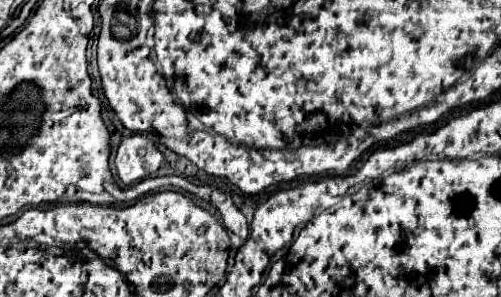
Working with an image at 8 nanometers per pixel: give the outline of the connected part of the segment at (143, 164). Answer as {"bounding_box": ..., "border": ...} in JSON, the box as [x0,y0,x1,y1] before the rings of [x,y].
{"bounding_box":[115,134,161,186],"border":[[[141,134],[123,138],[115,154],[117,176],[124,186],[133,186],[145,178],[151,178],[161,164],[161,150]]]}

